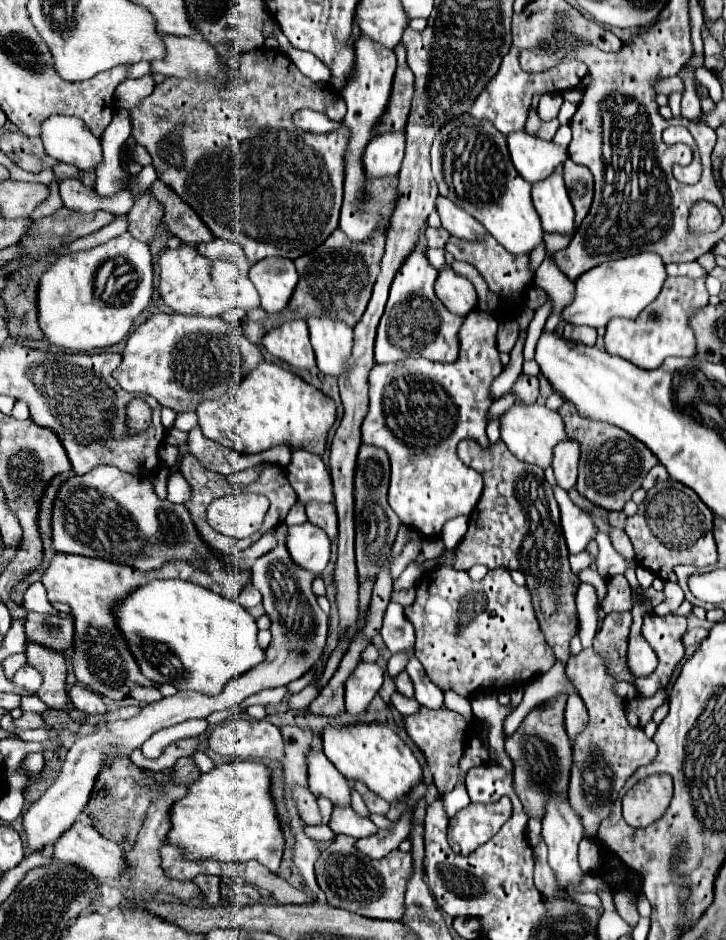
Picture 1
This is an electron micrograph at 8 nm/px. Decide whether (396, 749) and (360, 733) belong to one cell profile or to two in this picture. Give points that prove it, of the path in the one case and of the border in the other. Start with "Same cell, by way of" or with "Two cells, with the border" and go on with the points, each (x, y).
Same cell, by way of (379, 757), (371, 745)

